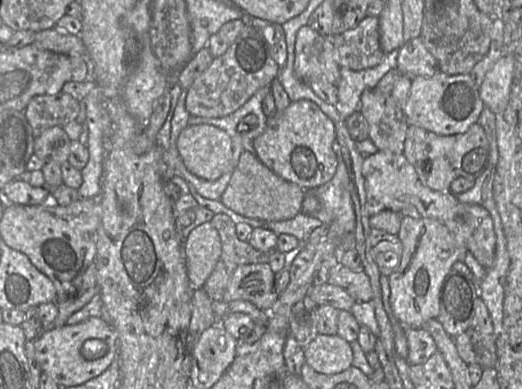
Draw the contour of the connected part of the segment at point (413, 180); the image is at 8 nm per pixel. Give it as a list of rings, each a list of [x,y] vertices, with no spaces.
[[[378,150],[375,154],[364,155],[362,174],[365,180],[365,205],[369,216],[382,210],[400,212],[405,206],[413,205],[420,218],[436,219],[443,223],[456,236],[461,236],[468,252],[485,270],[494,262],[496,236],[493,220],[489,212],[482,206],[461,202],[451,191],[434,191],[423,184],[403,154]]]

